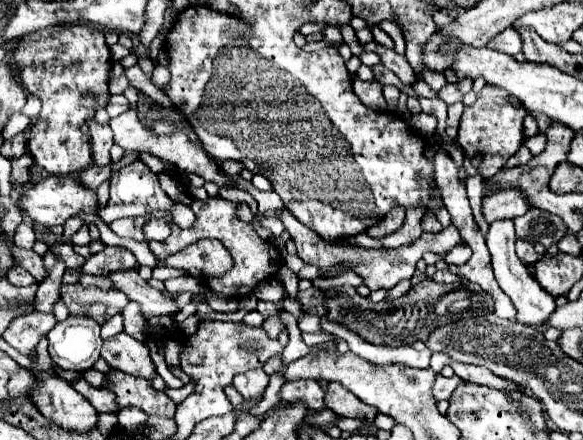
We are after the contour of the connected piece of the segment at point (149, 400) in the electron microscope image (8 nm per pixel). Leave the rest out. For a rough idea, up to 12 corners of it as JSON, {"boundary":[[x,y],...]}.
{"boundary":[[119,370],[107,388],[119,406],[139,406],[147,414],[175,412],[175,402],[151,388],[145,378]]}

